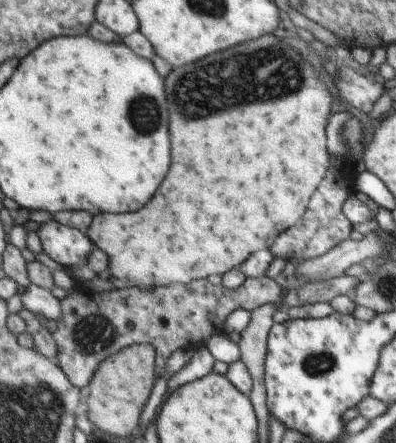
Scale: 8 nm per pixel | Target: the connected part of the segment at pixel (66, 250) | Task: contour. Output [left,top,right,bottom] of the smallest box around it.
[36,219,94,265]

